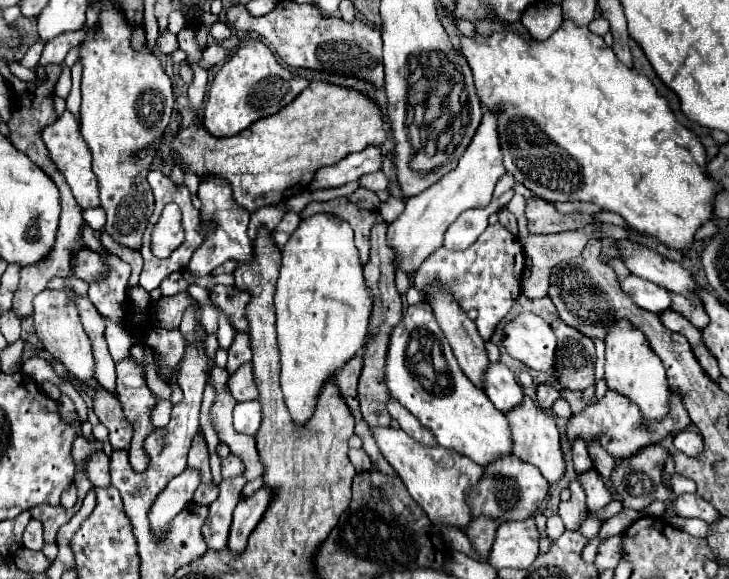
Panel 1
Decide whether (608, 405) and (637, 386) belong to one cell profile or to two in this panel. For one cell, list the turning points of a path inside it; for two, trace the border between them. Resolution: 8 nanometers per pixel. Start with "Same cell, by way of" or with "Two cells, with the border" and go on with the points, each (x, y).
Two cells, with the border (609, 390), (614, 390), (629, 397), (633, 404), (640, 408), (644, 417), (651, 420), (661, 420), (669, 411), (671, 388)

